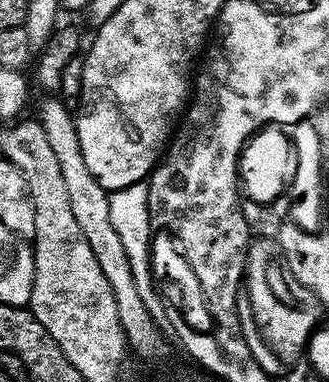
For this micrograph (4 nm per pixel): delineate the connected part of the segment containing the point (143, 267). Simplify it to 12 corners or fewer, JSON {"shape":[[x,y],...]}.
{"shape":[[149,185],[109,195],[111,224],[161,333],[173,322],[151,271]]}

